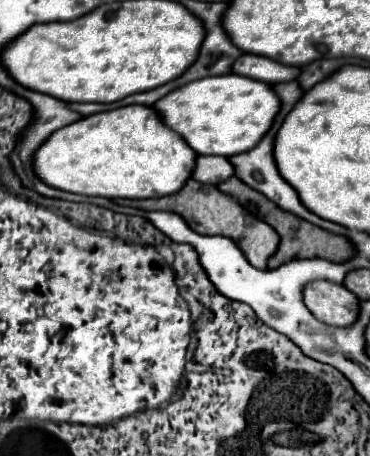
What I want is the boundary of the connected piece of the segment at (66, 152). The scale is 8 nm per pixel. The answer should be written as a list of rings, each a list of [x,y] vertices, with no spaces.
[[[128,105],[106,113],[82,117],[74,125],[68,125],[66,129],[52,133],[50,141],[46,141],[38,149],[34,159],[34,169],[46,185],[70,193],[108,197],[108,199],[118,199],[118,197],[156,199],[178,193],[186,185],[186,181],[192,177],[196,157],[198,155],[192,151],[192,147],[176,131],[164,125],[160,113],[154,107]]]

